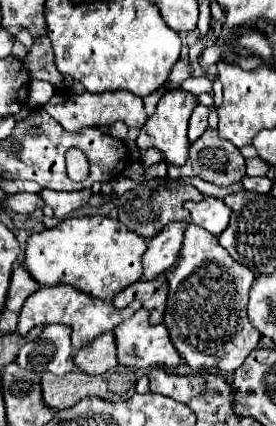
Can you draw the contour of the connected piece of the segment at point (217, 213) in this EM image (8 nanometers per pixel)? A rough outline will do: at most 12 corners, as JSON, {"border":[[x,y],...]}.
{"border":[[217,197],[185,209],[191,223],[221,235],[229,225],[231,209]]}

